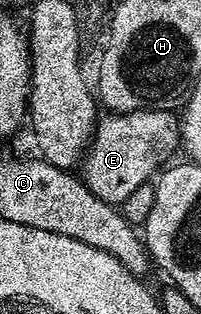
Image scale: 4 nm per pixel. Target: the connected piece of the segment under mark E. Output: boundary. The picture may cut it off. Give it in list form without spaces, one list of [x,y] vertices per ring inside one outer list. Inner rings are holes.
[[[172,110],[102,114],[83,156],[83,182],[87,189],[91,189],[95,197],[119,205],[127,201],[139,185],[150,182],[158,168],[179,151],[179,119],[173,114]]]

